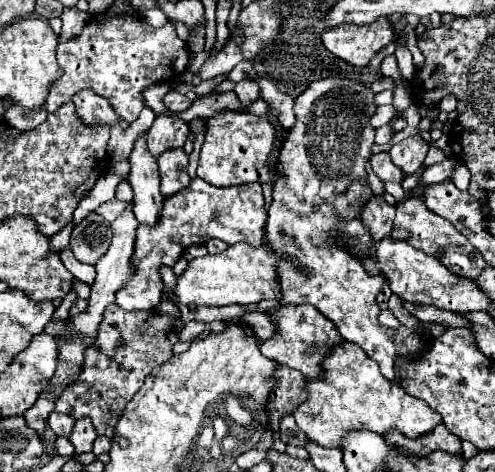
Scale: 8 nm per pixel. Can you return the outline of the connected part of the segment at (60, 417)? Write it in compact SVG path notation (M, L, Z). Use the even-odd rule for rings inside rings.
M53 412L53 414L49 416L49 428L51 428L57 436L69 438L69 434L73 432L73 426L75 426L75 418L73 418L73 416L67 416L67 414L61 414L61 412Z

